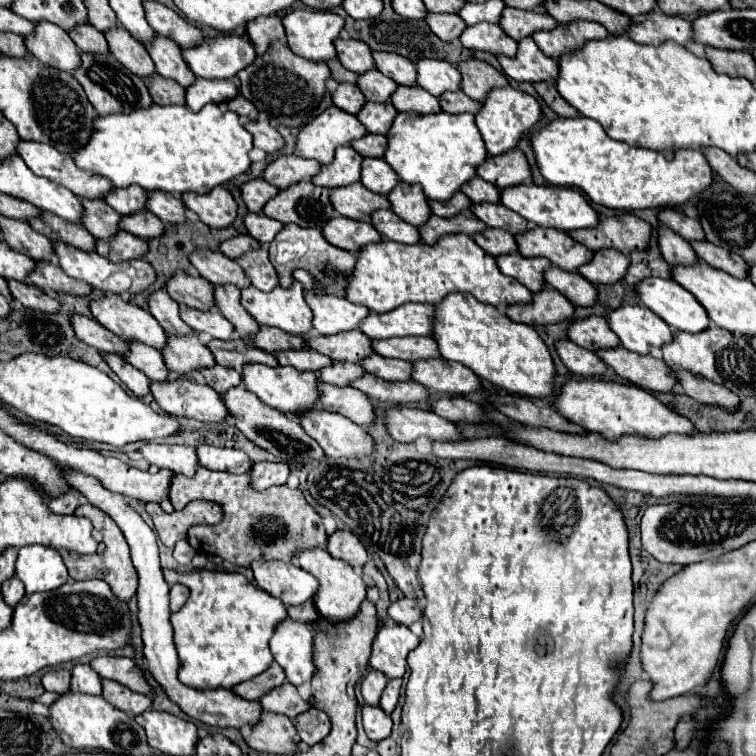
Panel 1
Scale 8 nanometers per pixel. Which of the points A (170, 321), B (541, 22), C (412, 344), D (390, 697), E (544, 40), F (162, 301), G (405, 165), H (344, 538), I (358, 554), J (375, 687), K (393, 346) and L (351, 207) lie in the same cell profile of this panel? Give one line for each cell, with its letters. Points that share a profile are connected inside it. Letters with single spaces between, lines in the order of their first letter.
A F
B
C K
D
E
G
H I
J
L

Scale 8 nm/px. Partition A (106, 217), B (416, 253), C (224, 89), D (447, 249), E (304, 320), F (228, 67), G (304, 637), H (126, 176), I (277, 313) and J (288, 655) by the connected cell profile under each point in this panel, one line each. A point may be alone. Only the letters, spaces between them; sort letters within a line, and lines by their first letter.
A
B D
C
E I
F
G J
H

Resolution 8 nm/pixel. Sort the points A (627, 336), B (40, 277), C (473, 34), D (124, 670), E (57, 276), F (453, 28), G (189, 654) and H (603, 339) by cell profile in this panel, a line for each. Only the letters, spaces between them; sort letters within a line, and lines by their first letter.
A
B E
C
D
F
G
H

